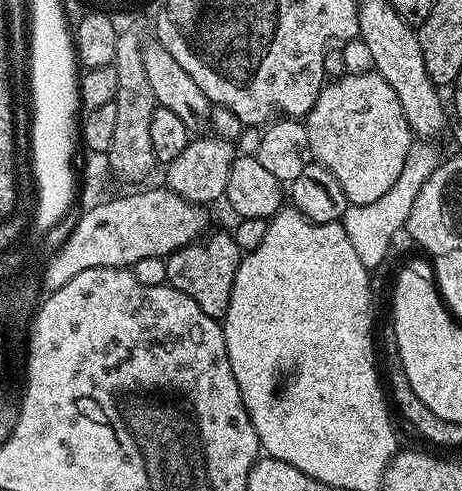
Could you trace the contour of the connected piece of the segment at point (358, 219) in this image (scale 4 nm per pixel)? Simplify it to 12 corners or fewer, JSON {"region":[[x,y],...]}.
{"region":[[430,139],[411,144],[396,183],[376,203],[350,205],[342,226],[374,271],[443,160]]}

